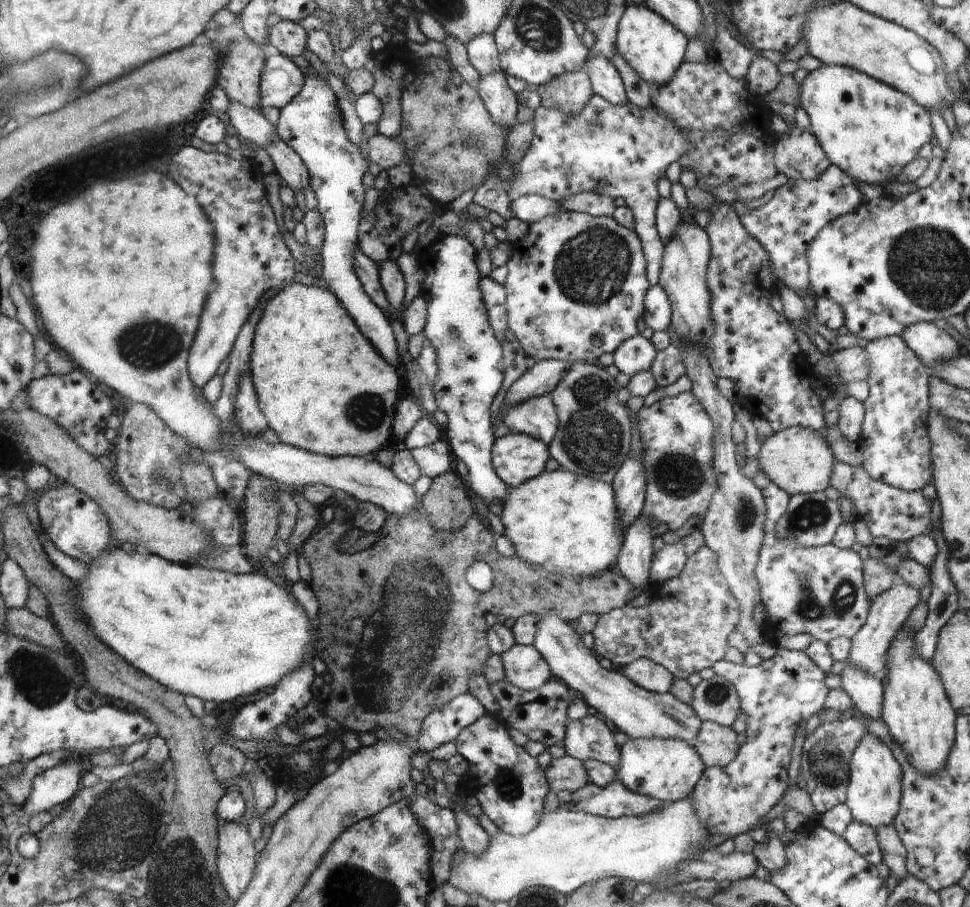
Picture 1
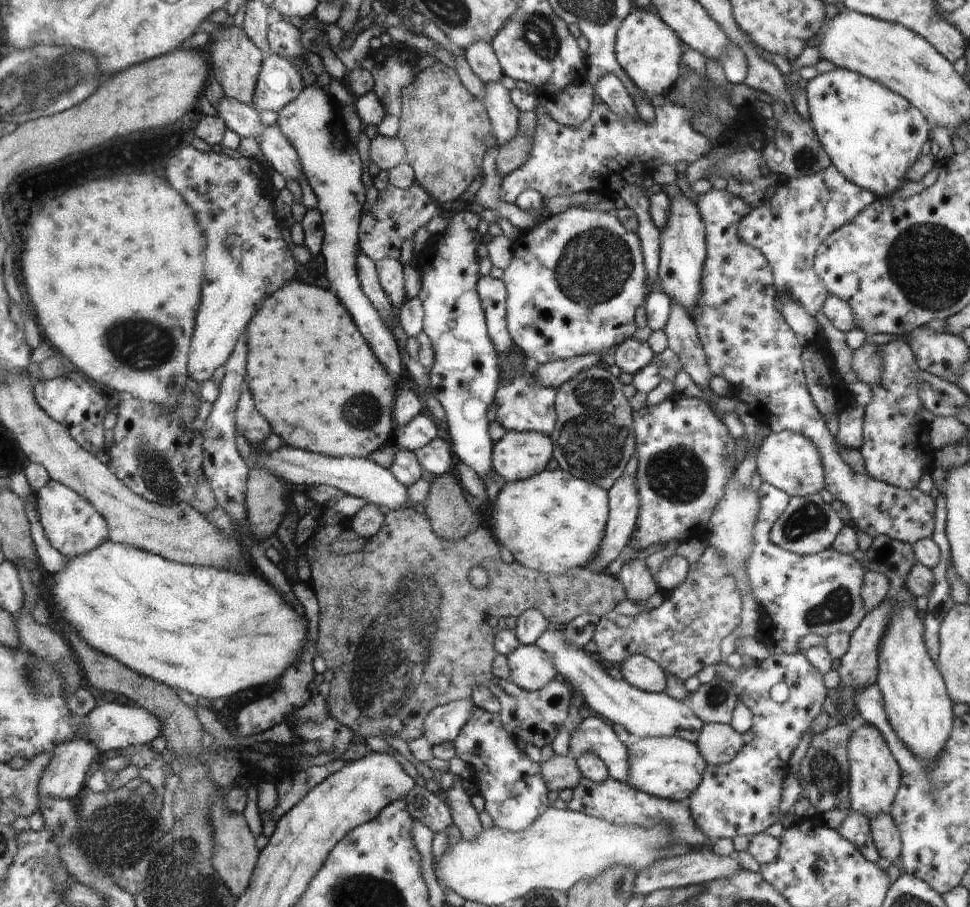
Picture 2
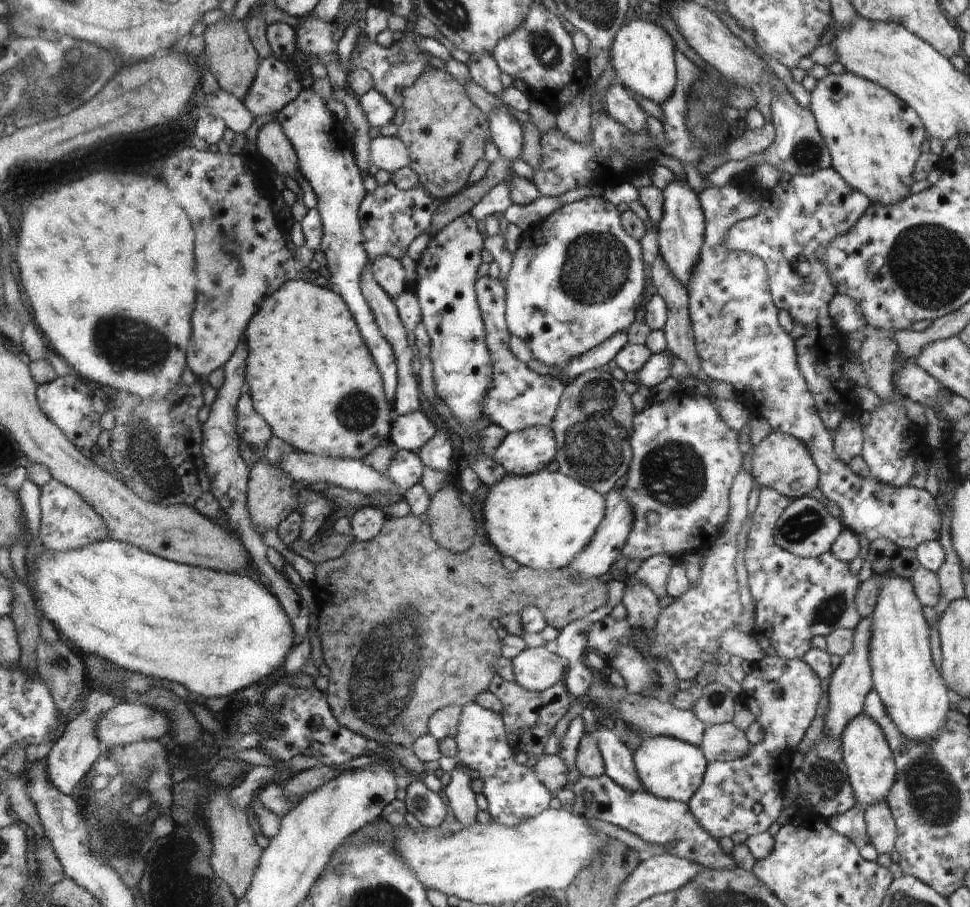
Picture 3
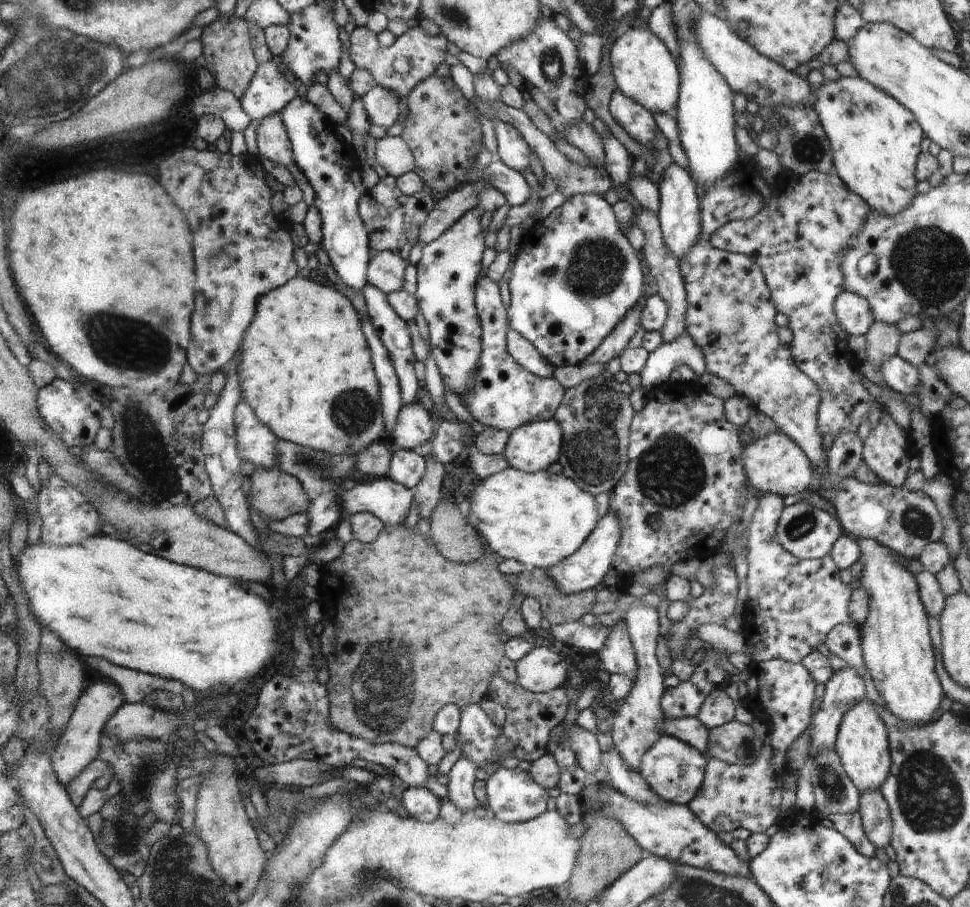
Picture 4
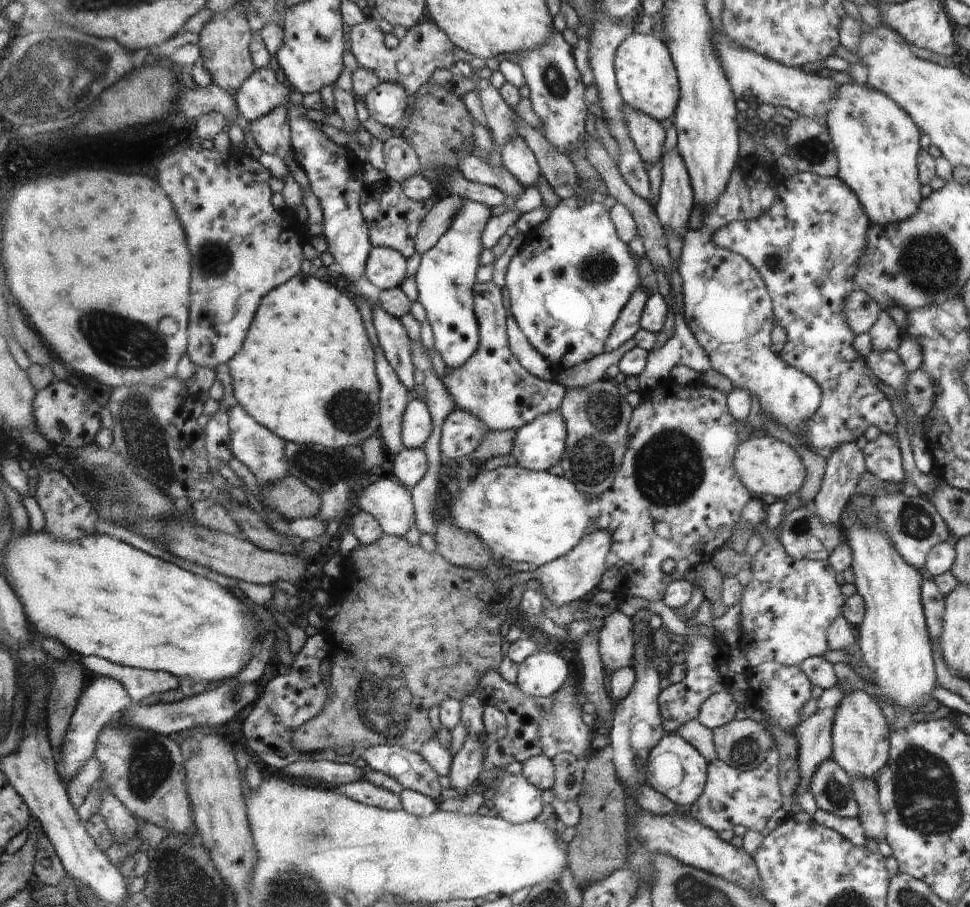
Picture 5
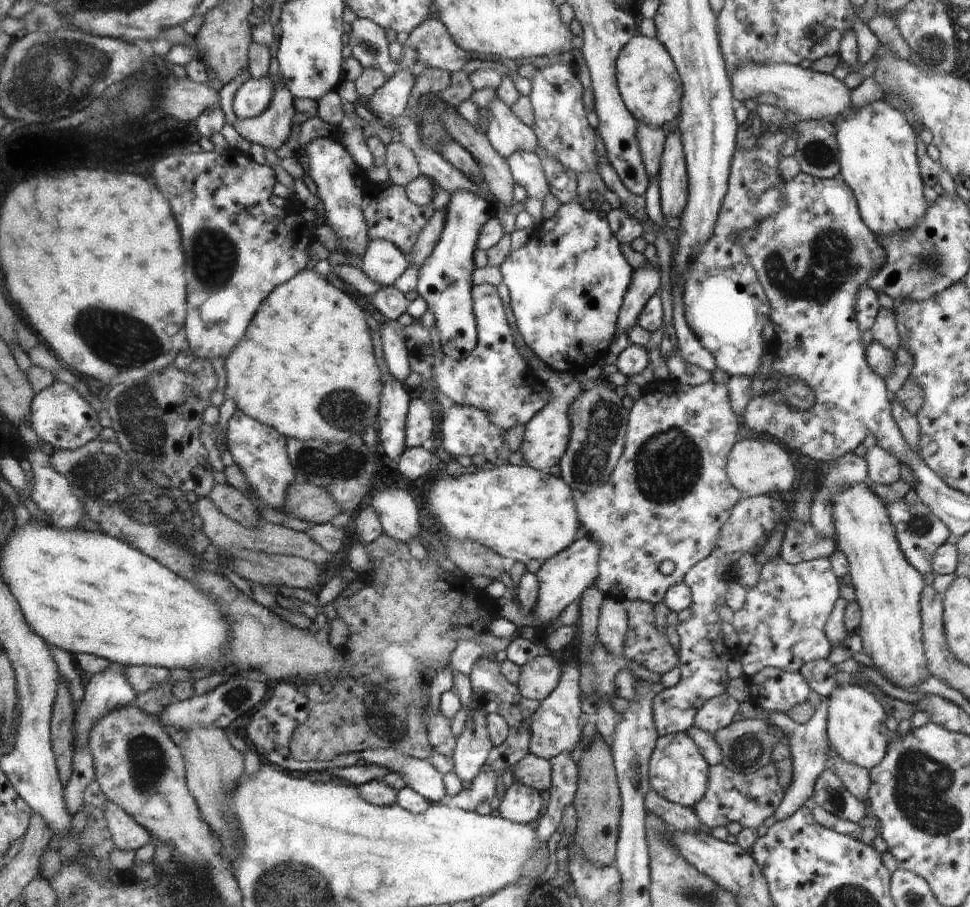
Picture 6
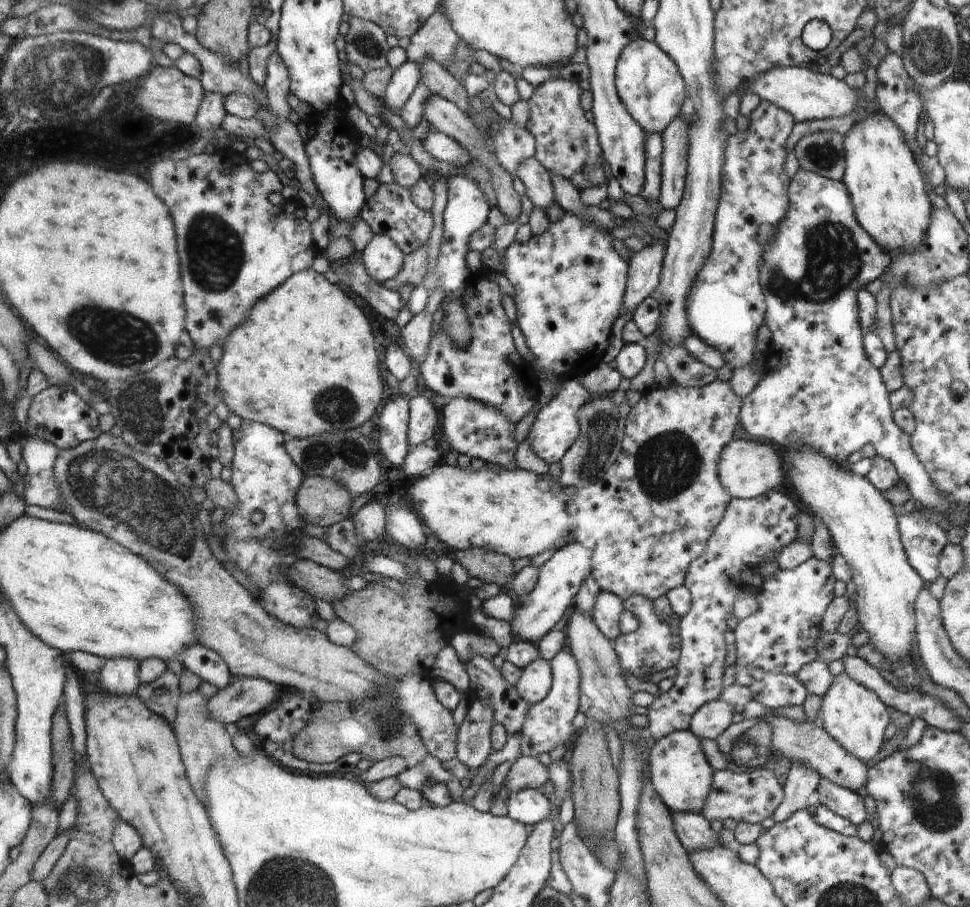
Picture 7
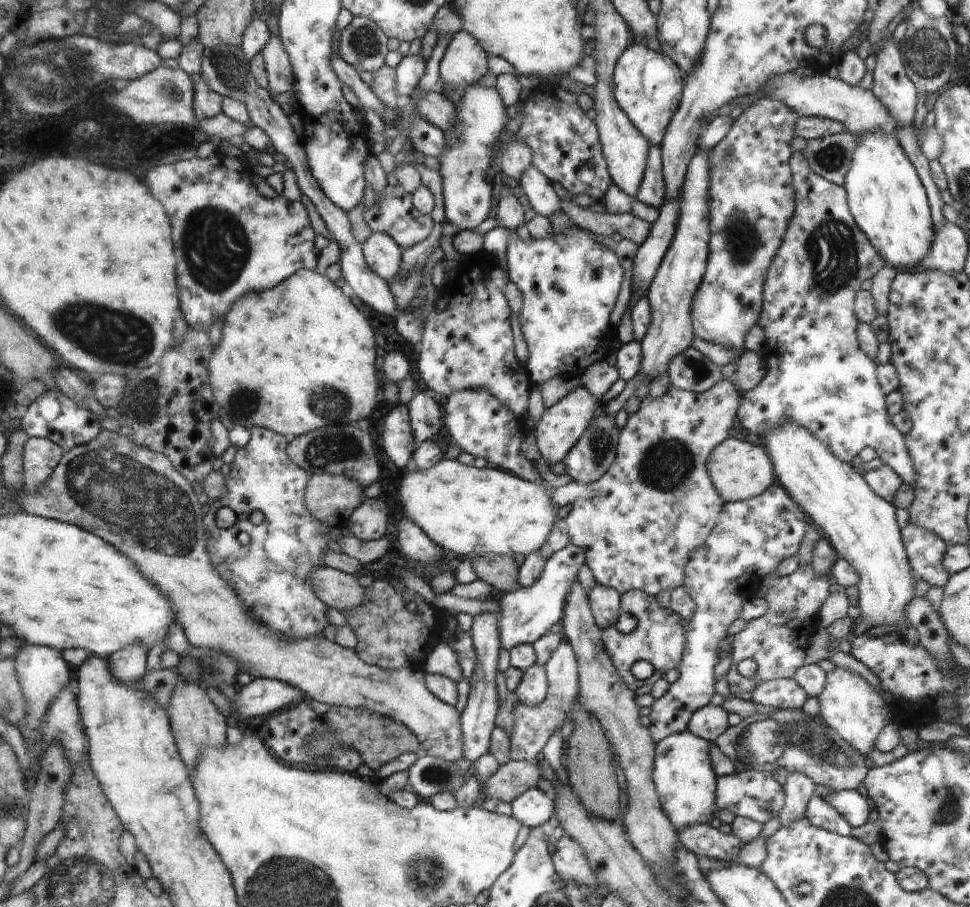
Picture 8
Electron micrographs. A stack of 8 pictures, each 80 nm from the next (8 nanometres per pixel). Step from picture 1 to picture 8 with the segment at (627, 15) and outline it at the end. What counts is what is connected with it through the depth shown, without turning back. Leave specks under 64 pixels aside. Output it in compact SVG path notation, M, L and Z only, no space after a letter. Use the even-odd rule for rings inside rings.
M634 40L617 61L613 76L614 97L618 105L649 140L649 144L661 144L684 96L686 82L680 66L663 52L648 48L644 41Z

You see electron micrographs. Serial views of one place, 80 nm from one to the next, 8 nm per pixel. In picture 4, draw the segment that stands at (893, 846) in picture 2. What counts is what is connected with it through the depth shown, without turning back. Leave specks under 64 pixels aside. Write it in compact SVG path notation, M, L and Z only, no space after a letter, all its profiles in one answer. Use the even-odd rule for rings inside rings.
M880 790L861 792L859 812L868 841L876 848L888 847L893 825L888 804Z

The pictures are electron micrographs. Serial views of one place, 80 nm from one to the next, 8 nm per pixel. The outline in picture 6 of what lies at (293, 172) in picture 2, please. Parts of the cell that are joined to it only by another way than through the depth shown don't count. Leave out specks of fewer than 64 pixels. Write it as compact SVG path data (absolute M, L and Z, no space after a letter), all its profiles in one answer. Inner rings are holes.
M274 57L269 66L270 80L274 80L277 90L270 106L261 115L244 120L236 120L234 129L250 143L261 145L264 150L277 151L288 140L292 132L292 119L295 115L294 99L284 84L279 64Z

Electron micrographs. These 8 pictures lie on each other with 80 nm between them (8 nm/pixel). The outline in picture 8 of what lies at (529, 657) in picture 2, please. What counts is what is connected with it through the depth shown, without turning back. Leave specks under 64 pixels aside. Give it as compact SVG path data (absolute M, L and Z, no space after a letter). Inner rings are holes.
M534 664L522 674L520 685L515 694L520 703L525 706L537 706L544 701L548 692L548 676L544 666Z

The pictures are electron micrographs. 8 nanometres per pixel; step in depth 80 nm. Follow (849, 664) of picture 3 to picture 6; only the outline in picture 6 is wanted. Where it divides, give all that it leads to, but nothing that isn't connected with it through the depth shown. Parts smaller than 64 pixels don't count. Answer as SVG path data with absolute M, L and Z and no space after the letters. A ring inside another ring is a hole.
M828 696L823 697L820 704L815 708L812 718L806 722L806 724L798 724L786 716L785 714L778 714L778 712L764 711L766 716L770 718L774 726L777 727L784 736L788 737L790 751L792 755L792 782L784 794L778 810L774 812L773 817L777 821L785 820L788 816L792 816L796 810L801 807L805 807L807 801L814 795L816 791L818 776L825 772L828 767L828 748L830 748L830 742L828 742L828 736L826 736L826 728L828 728L828 702L830 698Z

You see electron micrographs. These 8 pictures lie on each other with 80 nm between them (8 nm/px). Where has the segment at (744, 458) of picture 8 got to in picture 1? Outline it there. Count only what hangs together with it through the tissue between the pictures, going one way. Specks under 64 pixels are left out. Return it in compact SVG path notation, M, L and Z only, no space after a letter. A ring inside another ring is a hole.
M788 427L774 433L761 445L759 468L775 485L792 495L819 493L832 484L833 460L826 438L802 427Z

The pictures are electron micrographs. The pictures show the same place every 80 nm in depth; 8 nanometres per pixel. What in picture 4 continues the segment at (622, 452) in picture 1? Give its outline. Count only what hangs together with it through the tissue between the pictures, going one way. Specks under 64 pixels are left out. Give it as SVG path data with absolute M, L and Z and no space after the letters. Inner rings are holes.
M598 377L584 380L573 388L566 388L561 407L553 417L562 428L564 447L558 460L564 477L576 481L585 492L594 496L610 494L626 474L628 462L628 432L634 410L626 394L622 394L620 383L612 378Z

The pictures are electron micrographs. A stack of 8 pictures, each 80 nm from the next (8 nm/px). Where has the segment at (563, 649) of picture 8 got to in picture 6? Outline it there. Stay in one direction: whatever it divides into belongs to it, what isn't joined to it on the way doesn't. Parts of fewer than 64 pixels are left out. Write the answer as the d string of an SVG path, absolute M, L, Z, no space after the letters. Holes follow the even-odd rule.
M566 662L562 665L562 674L560 674L560 682L558 686L552 690L551 694L542 701L542 704L536 708L534 716L532 716L532 724L530 724L530 753L535 756L553 760L564 752L572 752L578 744L580 738L580 692L581 686L578 686L578 678L580 678L580 670L574 662Z

